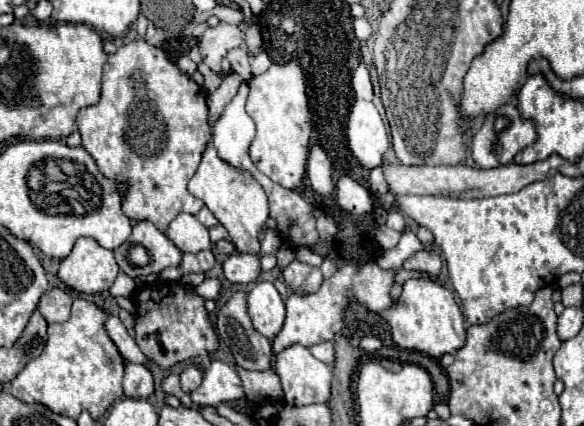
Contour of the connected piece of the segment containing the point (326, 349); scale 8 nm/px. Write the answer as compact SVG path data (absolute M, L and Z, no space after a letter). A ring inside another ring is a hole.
M326 341L326 343L318 343L318 345L310 347L310 353L312 353L316 359L320 359L322 363L328 365L328 355L330 355L330 357L334 355L334 345L332 345L330 341Z

